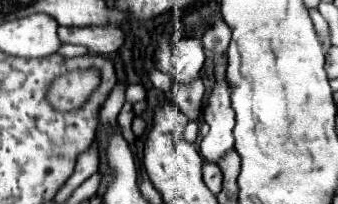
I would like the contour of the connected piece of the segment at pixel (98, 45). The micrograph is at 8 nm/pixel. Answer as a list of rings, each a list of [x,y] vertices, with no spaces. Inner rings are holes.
[[[117,25],[111,27],[59,27],[59,39],[63,43],[75,43],[89,49],[91,55],[109,55],[123,45],[123,31]]]

